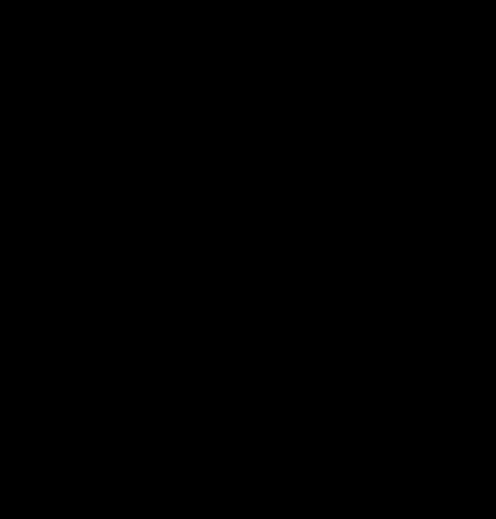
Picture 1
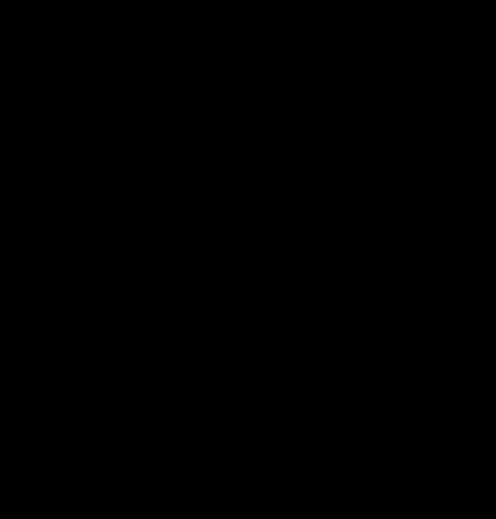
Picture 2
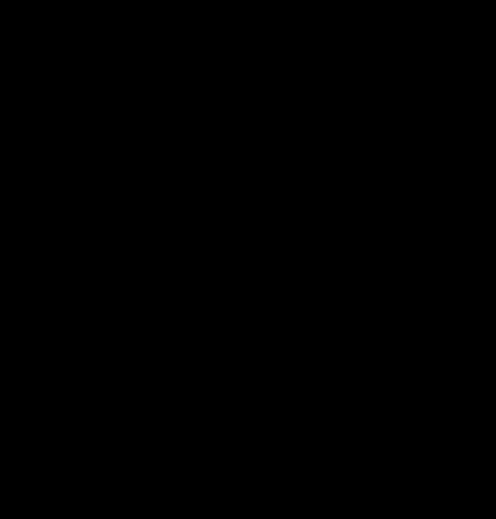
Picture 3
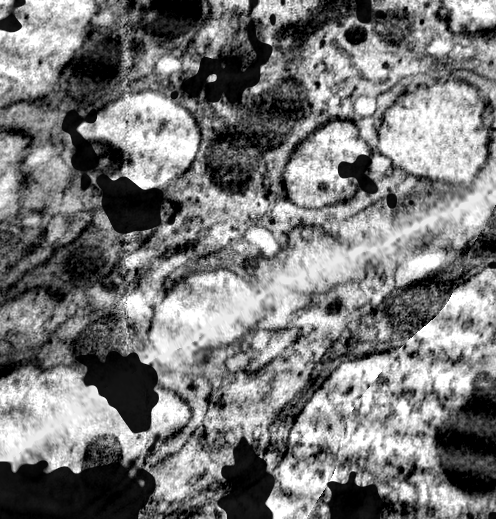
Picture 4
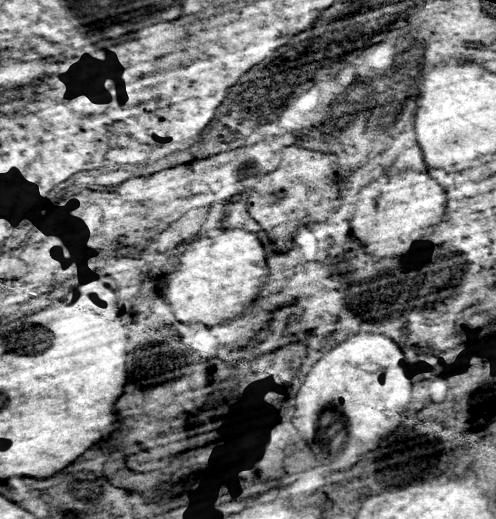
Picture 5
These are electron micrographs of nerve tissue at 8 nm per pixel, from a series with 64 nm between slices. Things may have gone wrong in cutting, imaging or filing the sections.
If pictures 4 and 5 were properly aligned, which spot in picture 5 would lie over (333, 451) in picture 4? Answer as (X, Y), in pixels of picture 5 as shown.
(109, 122)

